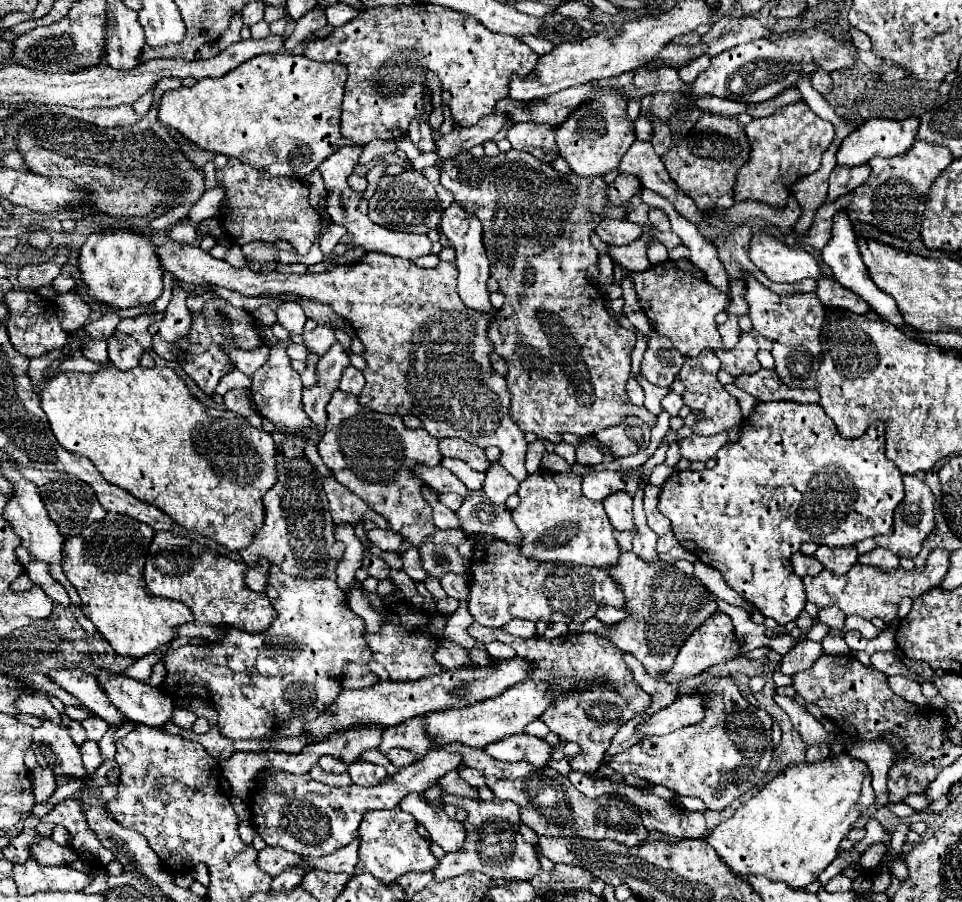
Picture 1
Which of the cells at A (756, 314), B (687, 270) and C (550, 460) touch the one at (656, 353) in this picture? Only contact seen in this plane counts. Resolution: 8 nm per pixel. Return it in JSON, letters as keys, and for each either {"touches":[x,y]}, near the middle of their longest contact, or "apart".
{"A":"apart","B":{"touches":[671,342]},"C":"apart"}

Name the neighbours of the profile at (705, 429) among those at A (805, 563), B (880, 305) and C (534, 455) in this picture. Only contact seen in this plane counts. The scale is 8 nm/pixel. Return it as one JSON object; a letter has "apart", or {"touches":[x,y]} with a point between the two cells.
{"A":"apart","B":"apart","C":"apart"}

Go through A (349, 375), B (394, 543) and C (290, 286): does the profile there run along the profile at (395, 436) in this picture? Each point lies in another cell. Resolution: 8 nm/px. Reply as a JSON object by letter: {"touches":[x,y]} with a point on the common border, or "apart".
{"A":{"touches":[348,392]},"B":{"touches":[399,535]},"C":{"touches":[375,410]}}

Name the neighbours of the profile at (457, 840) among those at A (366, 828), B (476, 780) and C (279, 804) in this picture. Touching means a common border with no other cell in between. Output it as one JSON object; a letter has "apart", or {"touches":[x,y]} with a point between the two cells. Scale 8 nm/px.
{"A":{"touches":[409,813]},"B":"apart","C":{"touches":[407,795]}}

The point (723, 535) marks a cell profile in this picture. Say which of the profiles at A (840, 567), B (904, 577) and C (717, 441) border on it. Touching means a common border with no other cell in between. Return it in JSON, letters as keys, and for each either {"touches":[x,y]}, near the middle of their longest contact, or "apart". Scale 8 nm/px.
{"A":{"touches":[836,546]},"B":{"touches":[803,590]},"C":{"touches":[719,449]}}

